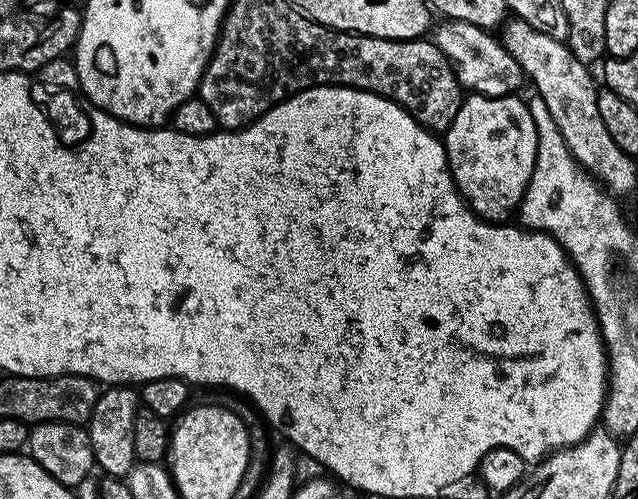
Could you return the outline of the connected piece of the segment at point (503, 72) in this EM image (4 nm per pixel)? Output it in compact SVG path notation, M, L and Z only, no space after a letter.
M473 20L442 21L442 26L436 27L436 30L438 29L435 35L437 47L453 65L453 71L466 91L481 94L484 98L502 98L508 94L517 94L520 91L521 82L526 81L526 76L519 68L515 56L511 56L511 52L507 52L507 48L501 45L494 35L492 38L483 27L476 26L475 22Z

